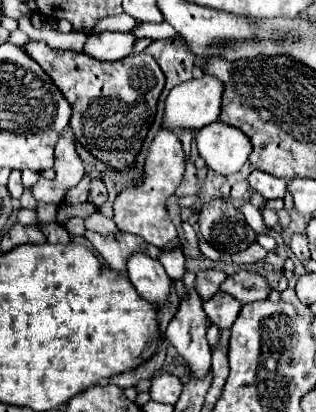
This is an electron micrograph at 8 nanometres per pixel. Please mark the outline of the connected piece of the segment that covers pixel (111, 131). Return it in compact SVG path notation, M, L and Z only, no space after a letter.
M30 42L24 46L24 50L44 68L44 72L48 72L48 76L52 76L54 84L64 92L66 100L70 102L70 106L72 106L70 126L74 130L76 140L84 148L88 148L96 160L100 160L108 166L124 168L124 166L132 164L142 148L146 132L156 114L158 96L164 88L164 74L160 72L160 66L156 64L156 60L146 52L140 52L140 54L130 54L116 62L98 62L82 52L52 50L46 42Z

